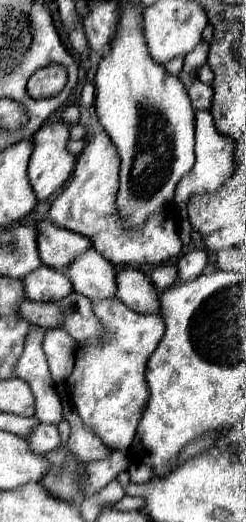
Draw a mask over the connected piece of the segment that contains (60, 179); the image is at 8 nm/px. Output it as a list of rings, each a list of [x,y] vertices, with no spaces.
[[[61,121],[45,125],[33,135],[35,153],[29,161],[29,181],[39,201],[59,193],[73,171],[75,157],[67,153],[67,141],[69,125]]]

